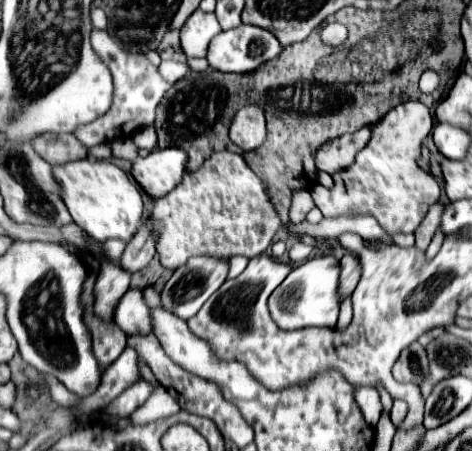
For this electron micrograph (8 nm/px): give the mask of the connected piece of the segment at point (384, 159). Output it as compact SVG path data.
M405 101L405 103L397 105L395 109L391 109L373 127L373 139L369 141L367 147L363 147L357 153L355 163L333 175L335 185L331 189L327 189L323 185L313 185L311 187L313 201L319 207L319 211L323 213L323 217L339 217L343 213L369 213L379 221L379 225L387 233L397 233L397 231L413 233L421 223L421 215L425 217L427 209L433 203L439 201L439 193L441 193L441 189L439 189L437 181L433 179L433 175L425 173L417 165L417 159L421 157L421 143L429 135L431 129L433 129L433 115L431 115L429 107L425 107L421 101Z

